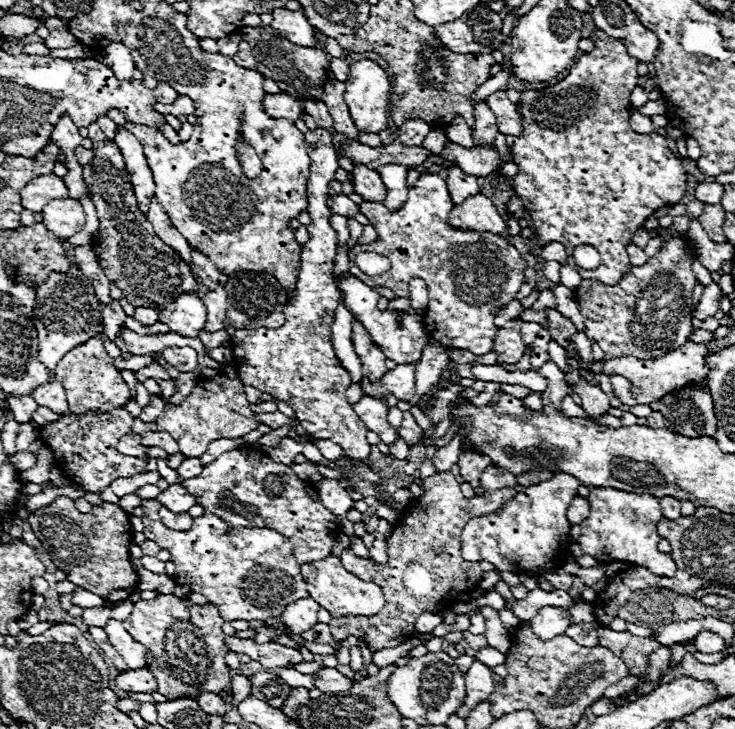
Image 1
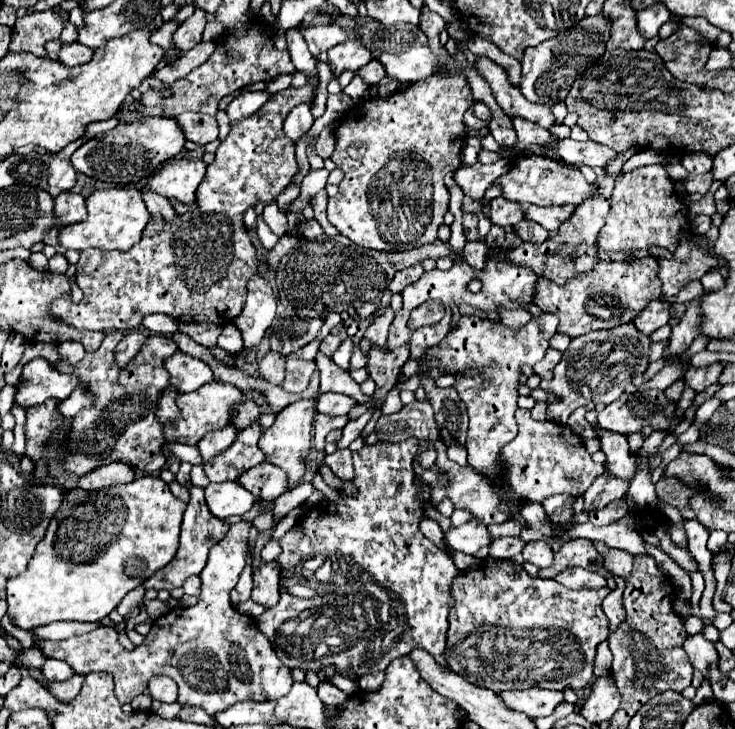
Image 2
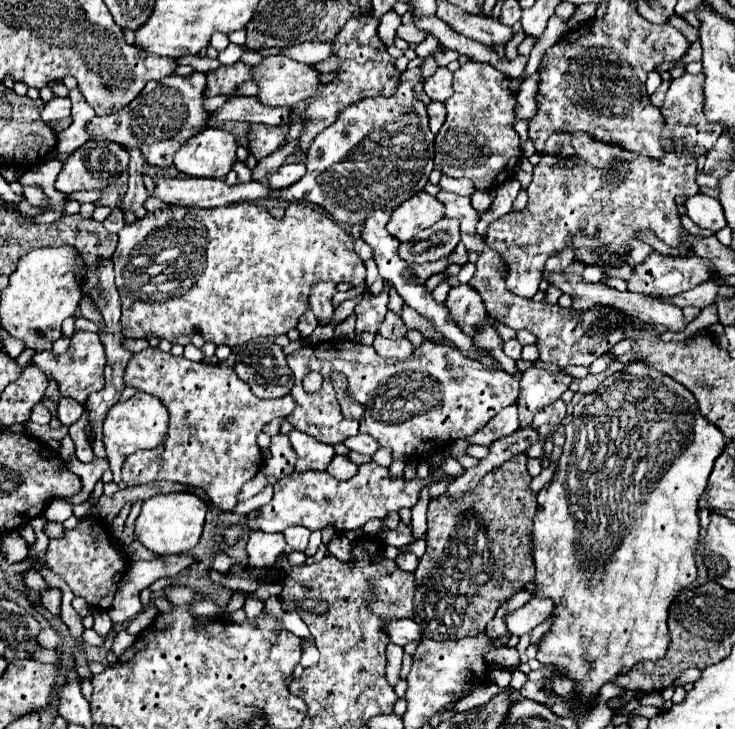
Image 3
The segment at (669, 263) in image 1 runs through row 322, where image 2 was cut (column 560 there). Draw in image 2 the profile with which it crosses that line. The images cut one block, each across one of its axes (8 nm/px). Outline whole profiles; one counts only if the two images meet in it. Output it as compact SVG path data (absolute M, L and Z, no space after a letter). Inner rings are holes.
M498 560L498 564L480 564L482 568L474 568L474 570L466 570L460 572L454 582L452 582L452 598L454 598L454 606L450 608L448 614L448 642L446 642L446 660L450 664L452 670L456 670L460 676L464 676L464 680L468 680L474 686L480 688L488 688L494 692L502 692L502 690L524 690L524 688L548 688L548 690L582 690L592 682L592 664L594 664L594 652L596 646L608 638L608 618L602 612L602 600L610 594L608 588L598 588L598 590L570 590L564 588L562 584L558 584L556 580L542 580L542 578L530 578L526 574L526 570L512 562L512 560Z

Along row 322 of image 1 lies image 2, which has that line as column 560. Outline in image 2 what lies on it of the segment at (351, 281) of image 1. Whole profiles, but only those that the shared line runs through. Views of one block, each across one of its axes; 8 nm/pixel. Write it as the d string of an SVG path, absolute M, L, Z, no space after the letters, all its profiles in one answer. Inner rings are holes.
M628 322L612 330L588 332L570 342L560 364L554 368L552 380L540 384L540 388L548 392L548 396L556 396L556 402L548 402L548 420L556 424L566 424L568 416L578 406L586 406L588 402L610 404L624 392L634 374L644 374L644 370L648 368L650 338L640 334L632 326L634 324Z

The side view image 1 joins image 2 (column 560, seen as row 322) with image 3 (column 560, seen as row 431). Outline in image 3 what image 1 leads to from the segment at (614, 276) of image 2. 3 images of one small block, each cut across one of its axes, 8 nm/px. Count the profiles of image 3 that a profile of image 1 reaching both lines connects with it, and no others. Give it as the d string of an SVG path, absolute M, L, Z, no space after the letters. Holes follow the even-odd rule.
M484 240L484 250L476 262L476 274L472 276L470 284L476 288L484 300L484 306L488 308L488 314L496 320L502 320L514 330L526 328L532 332L538 342L538 354L542 362L556 364L560 368L572 366L572 364L582 364L590 366L598 356L608 352L612 346L616 346L622 338L622 326L624 324L634 324L634 318L620 312L612 310L612 306L592 306L586 312L576 312L574 308L562 308L558 304L548 304L548 302L536 302L532 298L522 298L506 288L506 276L508 276L508 262L504 260L502 254L492 250L486 240Z

